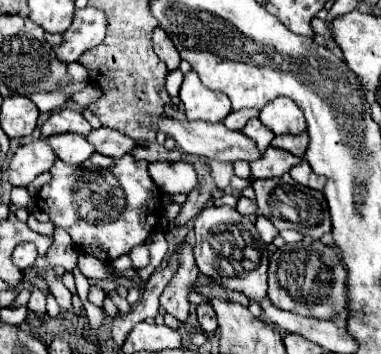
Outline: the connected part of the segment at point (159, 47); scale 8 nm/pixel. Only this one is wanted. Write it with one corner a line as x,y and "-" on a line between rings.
158,26
154,28
154,34
152,34
152,42
154,42
154,52
158,54
160,60
166,62
168,70
176,70
178,64
180,64
180,54
176,52
176,46
172,44
172,40
168,38
168,34

